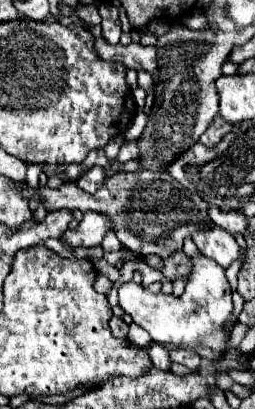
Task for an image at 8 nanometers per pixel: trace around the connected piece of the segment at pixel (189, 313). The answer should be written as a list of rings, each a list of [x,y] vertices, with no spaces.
[[[196,255],[192,257],[190,281],[186,283],[184,297],[151,293],[134,281],[120,285],[118,289],[118,305],[134,319],[136,325],[146,329],[156,343],[172,343],[182,349],[196,349],[198,345],[206,345],[212,349],[226,349],[228,335],[222,331],[224,323],[232,313],[232,297],[230,285],[224,275],[224,269],[214,263],[210,257]]]

